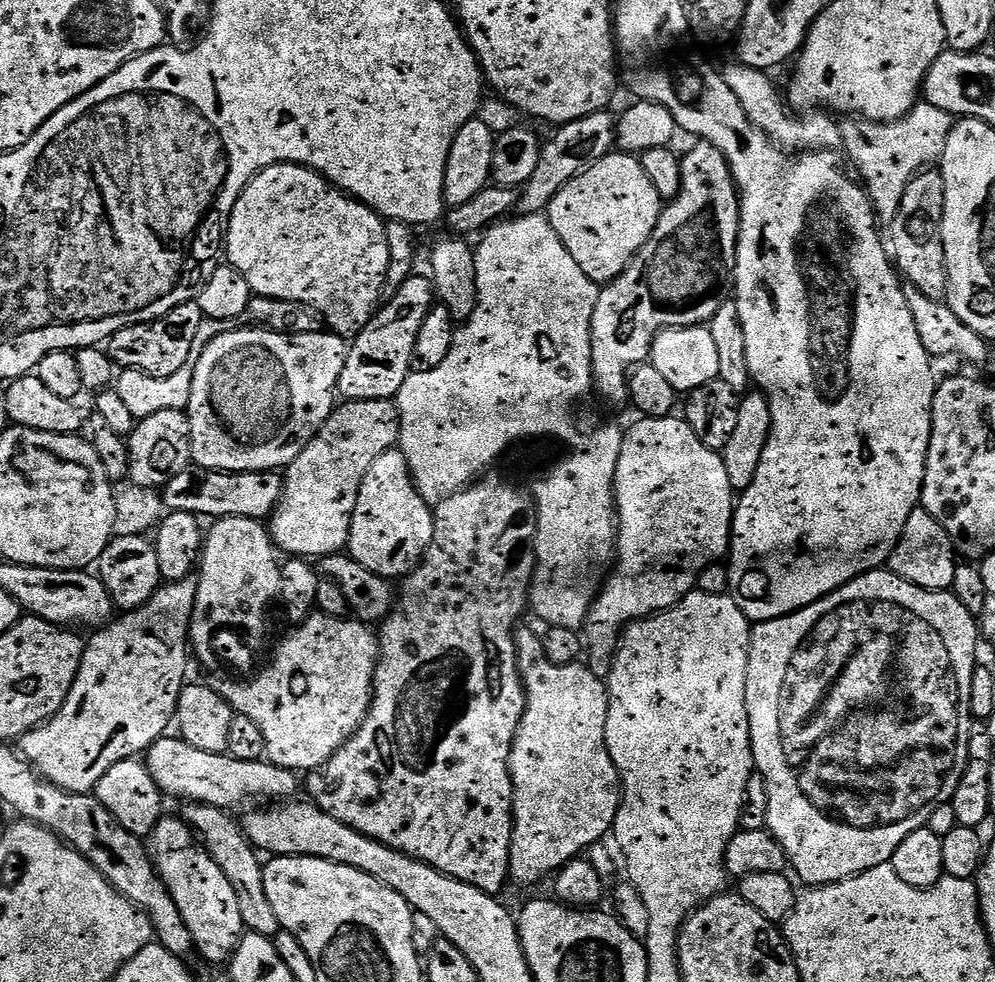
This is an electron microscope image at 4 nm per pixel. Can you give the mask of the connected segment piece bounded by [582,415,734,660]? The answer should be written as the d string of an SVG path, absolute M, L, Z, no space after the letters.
M671 415L662 418L640 418L637 421L632 429L629 427L625 431L622 454L618 454L618 470L616 471L616 523L618 531L616 533L614 567L605 579L600 595L596 597L582 625L582 636L586 641L587 651L589 653L592 651L592 656L596 660L604 660L607 656L609 659L610 654L615 653L616 649L620 647L620 637L629 624L634 624L637 620L645 619L656 613L667 612L683 605L699 585L700 572L706 570L706 566L723 561L730 552L734 493L730 486L730 474L726 474L726 462L723 455L717 449L706 446L702 442L702 438L698 438L698 434L694 434L694 430L683 418Z

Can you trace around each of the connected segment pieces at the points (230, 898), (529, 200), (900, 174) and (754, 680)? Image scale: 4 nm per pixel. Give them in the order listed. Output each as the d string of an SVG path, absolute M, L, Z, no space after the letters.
M165 815L152 831L151 858L169 894L177 903L186 926L190 926L195 951L201 952L212 964L227 965L235 956L246 931L242 910L238 910L238 894L234 894L230 878L226 878L222 866L218 866L216 859L208 853L191 824L176 816Z
M611 111L595 112L586 118L578 118L569 124L561 124L549 140L540 145L540 157L534 174L530 174L530 182L526 182L520 192L520 201L515 211L521 216L534 216L543 213L554 202L554 194L562 190L574 178L578 178L590 166L594 166L602 158L606 158L617 147L616 126L618 123Z
M917 102L905 116L897 120L845 120L848 121L840 124L844 135L843 149L848 150L853 166L860 171L859 179L866 185L879 219L895 221L908 184L919 172L935 165L946 150L954 125L953 117L948 116L946 110L938 110L938 106Z
M877 570L875 572L864 572L856 580L851 580L848 584L843 584L836 592L831 592L829 596L824 596L818 602L806 606L789 616L783 616L777 620L761 620L752 629L750 638L750 650L748 651L748 665L746 666L746 710L748 711L748 721L750 722L750 738L752 739L752 762L755 771L766 782L766 790L770 798L770 810L768 811L767 831L772 833L774 839L780 843L782 850L788 856L788 863L791 871L796 871L800 875L799 883L804 886L819 886L822 884L836 884L840 880L847 880L850 876L857 876L874 866L882 866L891 861L894 850L914 830L927 825L930 814L938 810L938 806L950 804L954 790L958 790L958 782L968 765L968 747L970 738L974 731L974 721L970 710L970 682L974 678L974 670L978 667L976 660L976 632L978 636L978 620L966 610L962 602L952 595L951 591L931 592L925 588L914 586L906 582L898 574L890 570Z

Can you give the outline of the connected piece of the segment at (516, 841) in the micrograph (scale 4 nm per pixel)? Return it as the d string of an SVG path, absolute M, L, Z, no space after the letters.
M521 627L516 634L516 661L520 663L520 676L524 679L524 692L528 695L528 701L524 707L524 717L520 723L520 729L516 735L516 741L512 743L512 753L508 759L508 769L512 775L512 849L510 850L510 862L508 870L513 881L520 884L536 884L539 880L551 877L560 871L565 864L577 859L581 854L587 853L593 845L599 845L603 836L613 831L616 815L620 809L622 789L620 786L620 772L616 764L610 758L610 750L606 746L606 718L608 717L608 698L610 688L603 684L584 662L558 666L550 662L544 653L544 642L541 633L531 632L530 629Z

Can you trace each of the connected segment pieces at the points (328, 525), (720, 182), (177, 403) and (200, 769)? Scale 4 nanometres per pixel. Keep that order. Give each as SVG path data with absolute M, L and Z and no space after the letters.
M349 400L341 403L332 416L320 428L314 439L298 454L293 464L289 464L284 476L284 493L280 505L270 517L272 542L281 553L292 558L319 558L335 552L343 552L348 547L350 522L366 470L374 466L374 460L383 452L397 447L401 439L400 412L392 400Z
M696 142L688 153L683 153L680 169L682 170L682 190L673 200L667 201L663 205L658 226L654 226L654 234L642 246L642 250L630 262L627 270L618 278L614 278L600 288L598 302L594 308L594 318L592 319L592 378L595 391L600 391L600 396L604 400L609 400L612 404L625 403L628 400L628 377L633 368L645 363L651 357L652 343L656 337L668 328L694 328L707 325L718 314L720 307L733 295L736 282L736 251L738 250L738 236L740 234L740 193L736 187L735 180L732 179L732 170L728 166L728 159L723 156L719 148L707 142Z
M253 295L250 306L246 306L246 310L242 314L238 314L236 320L204 319L198 330L198 338L194 338L190 358L186 362L186 366L182 366L182 370L178 370L178 374L162 377L147 376L144 372L139 372L133 368L125 368L115 377L115 390L121 396L123 404L129 408L130 414L134 414L137 422L150 418L150 414L158 414L158 410L185 411L190 402L190 390L194 382L196 363L200 355L204 353L204 347L221 334L230 334L239 328L253 326L263 326L269 328L271 332L286 332L289 336L297 336L298 334L314 334L315 332L325 331L326 321L323 316L301 304L286 302L282 298L266 298L265 296Z
M176 734L160 736L142 759L150 778L154 778L158 790L165 797L172 799L173 796L179 802L209 804L230 813L235 813L236 808L256 810L269 802L291 801L295 797L292 795L302 788L301 777L288 768L267 759L242 762L227 754L210 754L206 750L190 746Z

